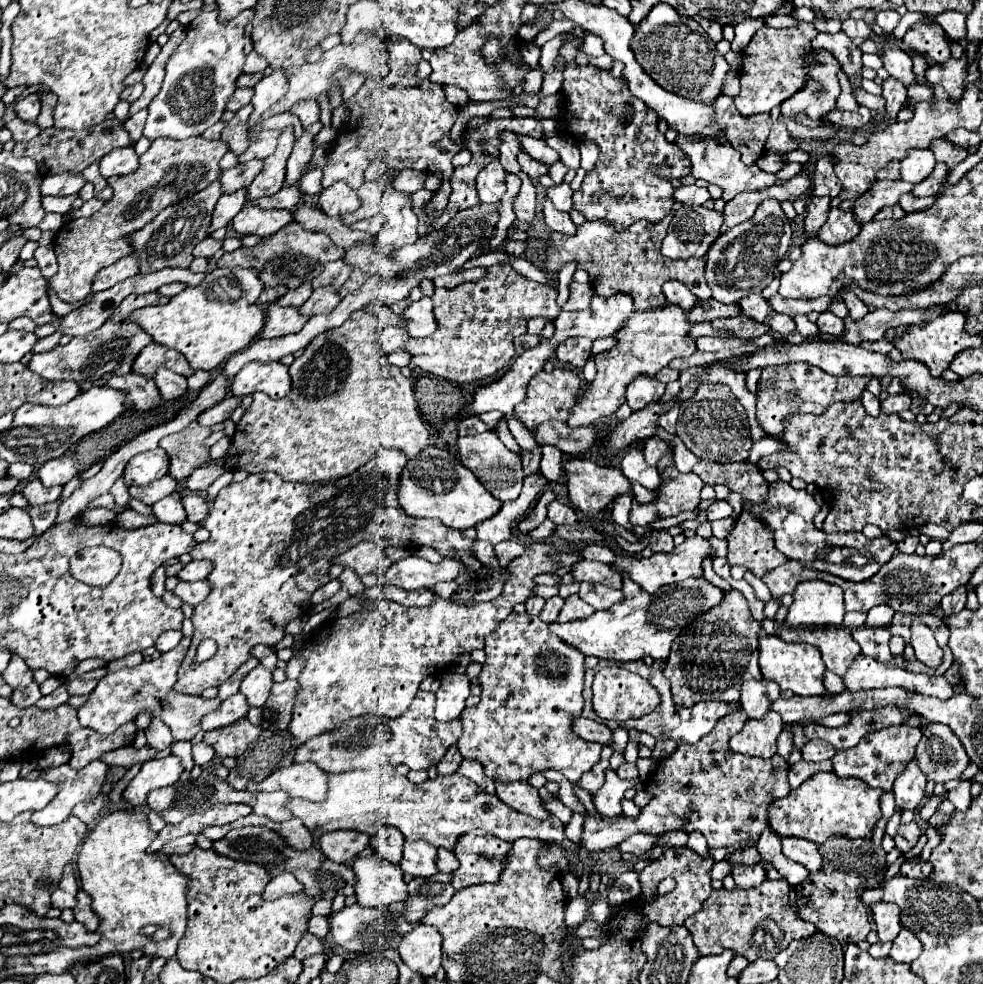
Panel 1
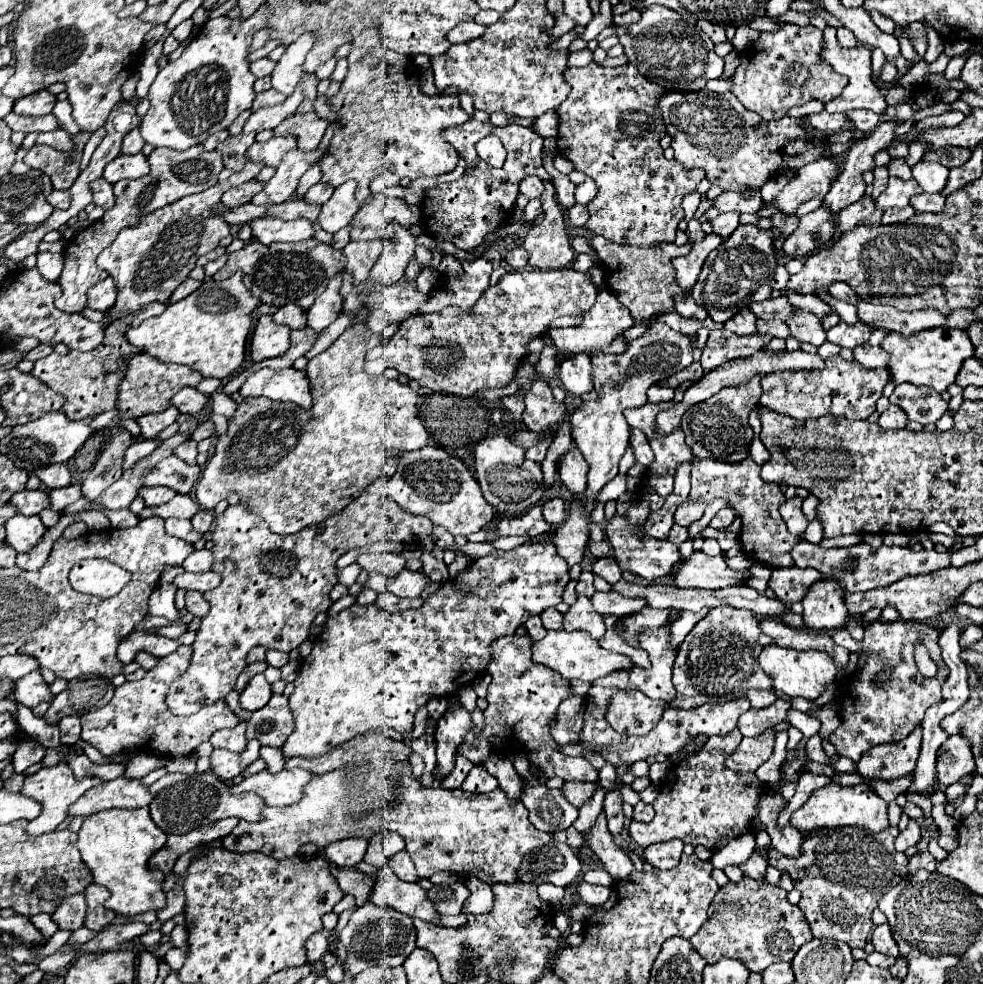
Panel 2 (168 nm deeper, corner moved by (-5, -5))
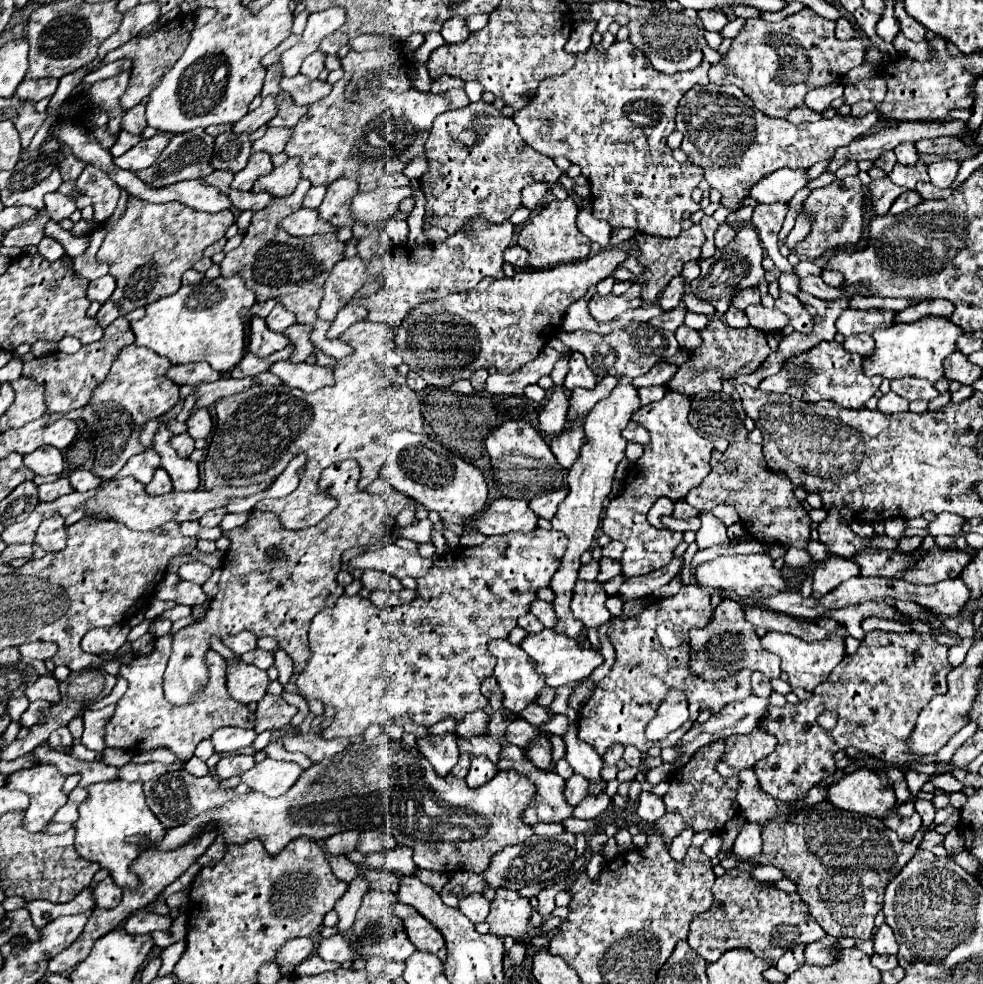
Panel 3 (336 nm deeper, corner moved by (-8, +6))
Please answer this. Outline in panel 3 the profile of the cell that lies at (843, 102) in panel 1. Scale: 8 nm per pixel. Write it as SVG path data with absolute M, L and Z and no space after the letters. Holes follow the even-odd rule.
M810 8L786 16L776 24L750 18L744 22L722 60L712 64L710 82L718 86L734 84L754 102L760 112L772 118L784 118L792 108L802 104L808 90L832 84L864 62L864 40L836 40L834 26L836 24L832 20L818 16Z

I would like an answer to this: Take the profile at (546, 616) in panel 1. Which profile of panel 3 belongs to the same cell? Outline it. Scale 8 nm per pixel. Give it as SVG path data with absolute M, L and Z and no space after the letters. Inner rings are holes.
M534 600L534 604L530 606L530 612L532 612L538 620L542 620L542 624L544 624L546 628L552 628L552 624L556 622L556 616L554 616L554 610L552 610L550 602Z

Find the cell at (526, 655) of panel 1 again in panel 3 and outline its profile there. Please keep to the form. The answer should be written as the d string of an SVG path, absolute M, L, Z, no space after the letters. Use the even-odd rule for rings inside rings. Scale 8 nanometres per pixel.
M492 640L488 650L496 658L494 676L504 692L504 708L518 714L544 688L544 676L534 672L528 654L508 640Z

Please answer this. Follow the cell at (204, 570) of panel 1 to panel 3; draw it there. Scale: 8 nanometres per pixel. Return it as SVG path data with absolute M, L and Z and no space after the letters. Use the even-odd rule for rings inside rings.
M190 562L190 564L180 566L178 576L182 580L192 580L196 584L204 584L212 576L212 568L206 566L206 564L202 564L202 562Z

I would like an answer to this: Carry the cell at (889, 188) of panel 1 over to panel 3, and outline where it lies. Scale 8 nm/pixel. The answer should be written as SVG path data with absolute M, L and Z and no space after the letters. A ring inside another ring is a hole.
M918 160L916 164L912 166L904 166L904 164L896 164L894 170L890 172L890 180L898 186L904 186L908 190L914 190L916 188L916 182L930 182L930 176L928 176L928 166L926 162Z

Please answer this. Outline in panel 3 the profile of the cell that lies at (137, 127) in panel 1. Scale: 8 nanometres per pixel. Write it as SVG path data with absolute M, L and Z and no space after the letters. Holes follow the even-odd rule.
M120 132L120 136L118 136L118 142L112 146L112 150L110 150L110 154L114 156L114 158L118 158L118 156L122 156L124 152L128 152L136 142L140 142L140 136L134 136L134 134L130 134L130 132Z

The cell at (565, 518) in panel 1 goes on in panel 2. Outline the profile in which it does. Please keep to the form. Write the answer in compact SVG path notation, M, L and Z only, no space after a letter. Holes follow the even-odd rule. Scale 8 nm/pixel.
M559 497L549 499L549 501L543 505L543 515L545 515L545 521L547 521L551 527L559 527L559 525L567 519L565 501L559 499Z

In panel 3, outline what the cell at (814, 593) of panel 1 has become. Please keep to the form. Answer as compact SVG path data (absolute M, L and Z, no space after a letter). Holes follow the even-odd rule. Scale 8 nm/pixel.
M828 556L824 562L814 568L814 592L812 596L824 596L838 588L842 582L860 576L860 566L852 560L844 560L840 556Z

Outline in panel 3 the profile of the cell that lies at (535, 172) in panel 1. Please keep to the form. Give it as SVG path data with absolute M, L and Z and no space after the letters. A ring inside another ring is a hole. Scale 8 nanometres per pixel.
M528 184L524 190L522 190L522 206L528 208L528 210L534 210L538 206L538 202L544 198L548 186L546 184Z

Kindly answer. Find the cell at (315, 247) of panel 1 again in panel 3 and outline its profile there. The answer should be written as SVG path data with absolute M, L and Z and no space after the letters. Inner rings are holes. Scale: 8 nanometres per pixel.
M300 180L298 188L294 190L292 196L274 198L264 210L254 212L252 224L250 224L248 232L244 234L242 244L236 250L226 254L220 268L222 268L224 278L230 278L234 274L240 274L244 278L244 268L246 268L246 286L256 294L256 302L266 302L270 298L280 302L288 312L296 314L296 322L314 326L314 332L310 338L324 354L340 360L340 358L346 358L348 354L352 354L352 348L342 340L326 338L330 322L322 322L316 316L316 310L320 306L324 282L326 282L332 266L344 258L344 244L336 238L336 234L294 238L294 236L286 234L284 230L280 230L280 220L298 210L298 206L304 200L310 186L312 184L308 180Z

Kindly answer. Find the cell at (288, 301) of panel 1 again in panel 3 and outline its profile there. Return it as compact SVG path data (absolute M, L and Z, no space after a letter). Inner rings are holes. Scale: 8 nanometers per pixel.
M276 304L272 308L272 312L266 316L266 326L272 330L272 332L284 332L288 326L292 326L296 322L296 316L292 316L290 312L284 310L282 304Z

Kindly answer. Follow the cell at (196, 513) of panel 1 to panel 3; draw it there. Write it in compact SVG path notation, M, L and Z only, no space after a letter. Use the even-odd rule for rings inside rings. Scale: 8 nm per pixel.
M218 508L218 510L210 510L210 512L206 512L198 522L200 522L200 526L206 526L206 528L214 528L214 526L220 526L220 522L222 522L222 518L224 518L224 514L228 514L226 512L226 508Z

